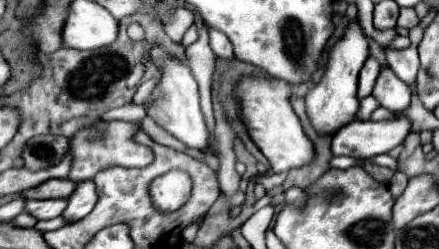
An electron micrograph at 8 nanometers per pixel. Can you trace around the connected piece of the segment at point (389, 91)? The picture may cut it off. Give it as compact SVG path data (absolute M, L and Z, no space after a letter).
M384 68L374 84L372 96L380 102L380 106L388 108L394 114L400 114L410 106L412 90L390 68Z

